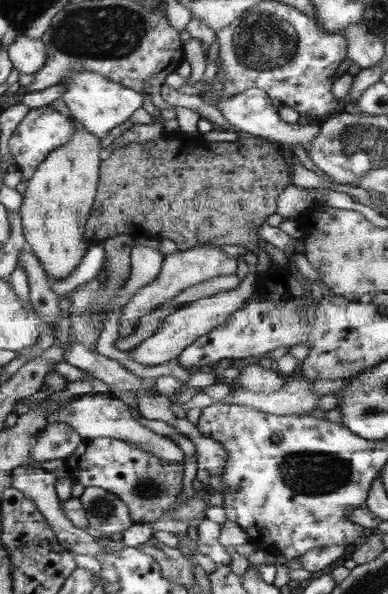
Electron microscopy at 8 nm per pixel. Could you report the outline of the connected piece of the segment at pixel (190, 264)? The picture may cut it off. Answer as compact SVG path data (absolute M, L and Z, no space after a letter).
M197 245L164 255L159 274L149 284L137 289L128 303L124 305L118 319L118 338L121 339L133 334L141 316L147 316L147 314L154 312L165 302L171 301L178 294L180 295L186 288L216 276L235 275L235 272L237 272L237 260L229 257L227 253L219 249L218 245Z

